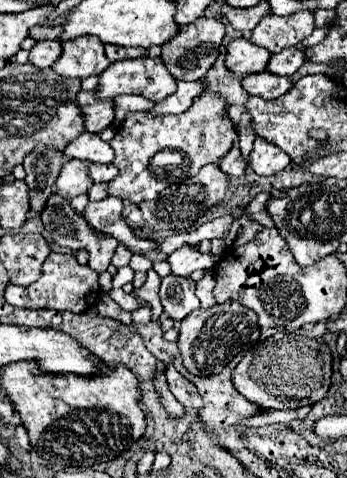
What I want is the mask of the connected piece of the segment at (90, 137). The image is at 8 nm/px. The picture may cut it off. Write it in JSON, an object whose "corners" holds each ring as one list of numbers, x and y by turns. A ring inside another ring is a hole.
{"corners":[[81,132,75,140,71,140,65,150,63,150,69,158,81,158,81,160,91,160,91,162,101,162,107,164,113,160,115,152,113,148,101,140,99,134,93,132]]}

